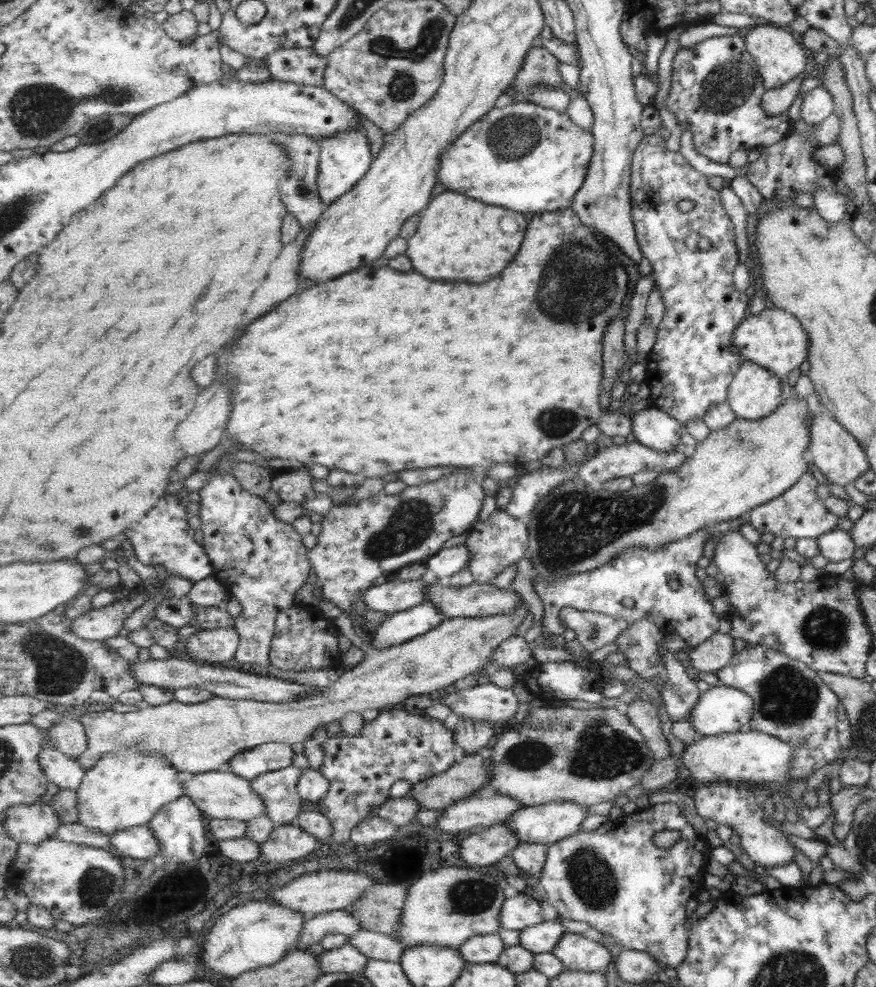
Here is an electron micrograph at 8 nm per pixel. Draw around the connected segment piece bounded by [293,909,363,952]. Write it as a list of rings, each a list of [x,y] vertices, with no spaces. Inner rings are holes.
[[[349,909],[332,910],[331,912],[321,913],[307,920],[305,928],[299,941],[293,950],[304,949],[309,952],[309,946],[313,943],[320,943],[327,934],[345,934],[348,938],[355,936],[363,930],[361,921]]]

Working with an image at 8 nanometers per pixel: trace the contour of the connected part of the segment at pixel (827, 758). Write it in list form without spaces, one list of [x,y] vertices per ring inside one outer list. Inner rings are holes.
[[[763,646],[749,647],[735,652],[727,665],[715,671],[715,674],[718,678],[716,685],[735,687],[751,697],[753,701],[751,718],[744,727],[745,730],[759,731],[791,743],[793,756],[789,765],[792,766],[790,771],[792,778],[803,779],[840,756],[842,749],[837,743],[835,730],[835,722],[837,722],[835,710],[838,698],[819,678],[818,673],[807,668],[802,662],[791,660],[782,652],[769,651]]]

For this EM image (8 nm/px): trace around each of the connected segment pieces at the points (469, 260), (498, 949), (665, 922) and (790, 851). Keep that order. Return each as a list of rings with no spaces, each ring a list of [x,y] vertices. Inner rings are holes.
[[[445,190],[433,197],[426,209],[421,212],[421,224],[417,232],[408,239],[408,250],[406,252],[415,270],[421,274],[427,274],[427,278],[435,280],[465,280],[465,282],[487,282],[499,272],[503,272],[514,258],[518,256],[519,249],[522,248],[523,240],[527,234],[527,226],[530,225],[529,215],[520,213],[502,206],[492,205],[479,199],[469,197],[469,195]],[[503,218],[512,218],[517,224],[515,234],[507,234],[501,228]]]
[[[499,933],[475,935],[459,947],[459,951],[469,963],[497,963],[499,956],[505,952],[505,942]]]
[[[674,802],[654,804],[623,814],[615,820],[607,820],[598,829],[579,831],[551,844],[546,864],[539,876],[540,884],[546,891],[546,900],[562,918],[586,922],[618,940],[621,946],[653,953],[661,961],[662,970],[667,971],[679,968],[687,958],[691,916],[685,904],[689,904],[689,900],[695,899],[703,890],[703,874],[707,859],[710,858],[712,842],[711,836],[698,838],[679,805]],[[659,830],[677,830],[680,839],[670,847],[657,847],[653,843],[653,836]]]
[[[702,783],[695,792],[693,805],[695,813],[703,820],[710,818],[717,824],[727,823],[736,836],[739,837],[739,847],[746,853],[755,865],[776,867],[791,862],[794,856],[794,848],[787,842],[785,833],[773,830],[769,824],[763,822],[763,805],[755,803],[753,793],[749,788],[733,787],[730,784],[709,786]]]

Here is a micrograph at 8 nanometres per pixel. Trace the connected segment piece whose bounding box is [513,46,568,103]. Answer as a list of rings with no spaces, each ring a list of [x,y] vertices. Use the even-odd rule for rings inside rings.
[[[535,46],[531,49],[515,80],[513,90],[517,100],[513,102],[529,102],[529,98],[540,85],[557,90],[565,89],[568,85],[565,84],[565,78],[561,76],[559,66],[561,60],[547,48]]]

